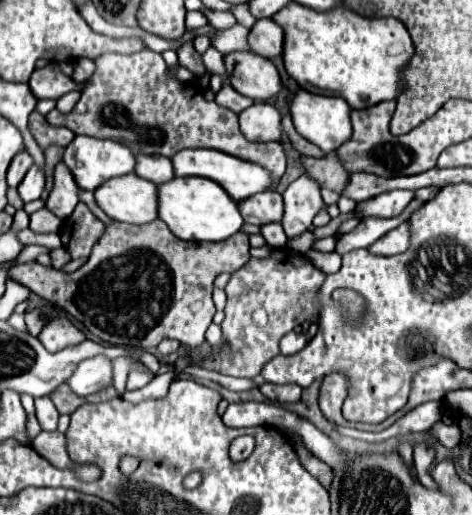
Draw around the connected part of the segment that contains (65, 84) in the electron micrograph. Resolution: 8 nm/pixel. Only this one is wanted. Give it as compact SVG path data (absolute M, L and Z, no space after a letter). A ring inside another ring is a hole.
M49 63L47 67L33 71L33 75L29 79L29 87L37 99L59 99L61 95L65 95L73 89L81 91L83 83L71 81L67 75L63 75L59 71L59 67L55 63Z

